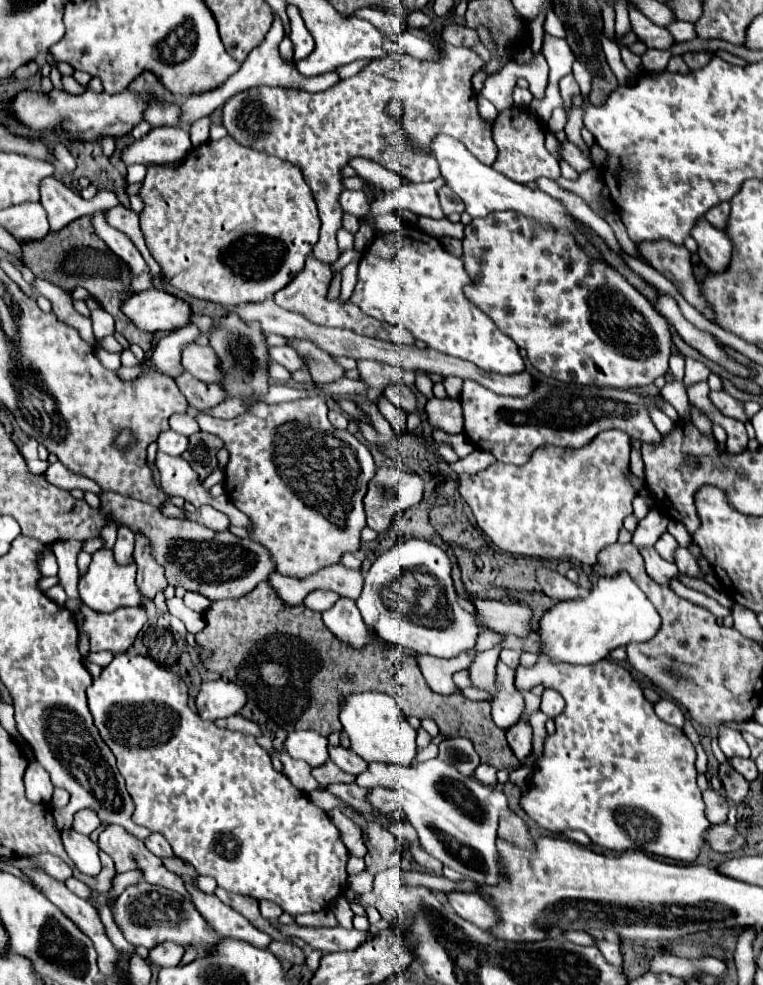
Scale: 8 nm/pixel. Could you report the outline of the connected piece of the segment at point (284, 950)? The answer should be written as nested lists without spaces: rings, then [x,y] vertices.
[[[272,940],[270,944],[270,952],[278,958],[278,960],[286,960],[290,964],[304,964],[306,962],[306,954],[302,948],[290,944],[290,942],[276,942]]]

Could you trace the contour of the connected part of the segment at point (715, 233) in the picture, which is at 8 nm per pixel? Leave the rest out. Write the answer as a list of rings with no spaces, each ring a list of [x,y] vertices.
[[[698,220],[692,226],[692,238],[698,242],[698,256],[702,264],[706,264],[710,270],[722,270],[726,268],[732,252],[730,240],[726,240],[724,232],[710,226],[708,220]]]

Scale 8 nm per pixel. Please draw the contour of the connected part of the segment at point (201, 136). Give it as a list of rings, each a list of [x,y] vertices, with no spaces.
[[[200,118],[196,120],[192,126],[190,126],[190,140],[192,140],[192,146],[200,146],[208,140],[210,136],[210,120],[208,118]]]

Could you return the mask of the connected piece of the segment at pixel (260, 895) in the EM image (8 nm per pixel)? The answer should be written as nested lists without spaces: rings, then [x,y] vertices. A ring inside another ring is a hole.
[[[124,652],[124,654],[114,656],[114,660],[92,682],[92,686],[88,688],[86,694],[88,694],[90,712],[94,716],[94,724],[100,730],[100,736],[104,738],[104,742],[114,752],[114,756],[118,760],[118,770],[126,780],[128,794],[132,796],[132,800],[136,804],[136,812],[134,812],[132,820],[140,826],[146,826],[150,832],[162,834],[170,842],[174,854],[178,858],[182,858],[184,862],[192,864],[198,874],[212,876],[218,882],[218,886],[228,890],[228,892],[244,894],[244,896],[250,896],[250,898],[256,898],[256,900],[270,900],[292,916],[294,914],[306,914],[306,912],[320,912],[320,910],[328,908],[328,904],[346,890],[346,878],[348,878],[346,862],[350,858],[350,852],[344,846],[338,828],[330,822],[328,814],[324,810],[320,810],[318,806],[314,806],[310,802],[310,798],[302,790],[298,790],[284,774],[280,774],[272,768],[270,754],[256,744],[256,738],[244,736],[244,734],[232,732],[232,730],[222,730],[212,720],[198,718],[196,712],[192,708],[188,708],[188,690],[186,690],[186,684],[180,676],[174,676],[170,670],[160,668],[150,658]]]

